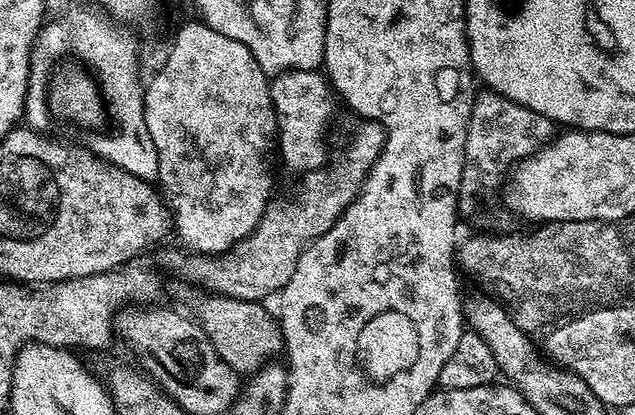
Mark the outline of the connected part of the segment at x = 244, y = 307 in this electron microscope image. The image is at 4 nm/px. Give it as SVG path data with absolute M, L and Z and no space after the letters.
M203 295L203 300L195 306L193 315L202 329L203 335L212 342L212 350L240 374L253 374L265 364L271 363L274 356L283 351L282 326L265 307L257 300L241 300L227 296Z

